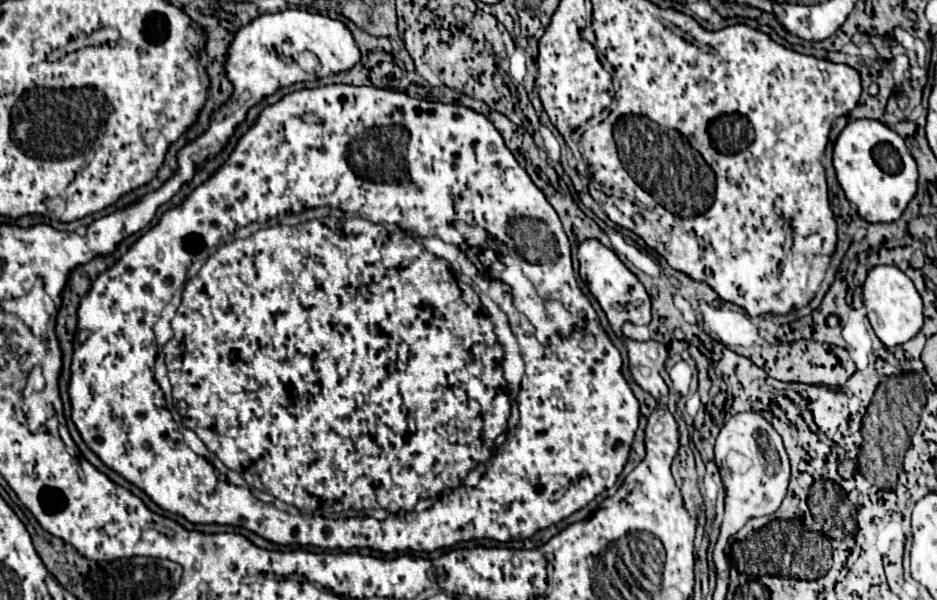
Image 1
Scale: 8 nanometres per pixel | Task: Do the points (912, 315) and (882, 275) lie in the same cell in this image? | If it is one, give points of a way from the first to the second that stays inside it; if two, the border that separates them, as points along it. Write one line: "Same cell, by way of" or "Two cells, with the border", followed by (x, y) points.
Same cell, by way of (892, 308)

